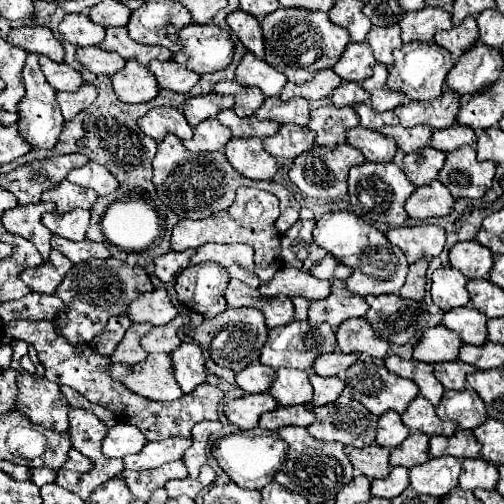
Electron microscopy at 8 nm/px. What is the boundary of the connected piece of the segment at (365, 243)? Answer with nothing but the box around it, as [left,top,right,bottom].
[314,211,408,295]

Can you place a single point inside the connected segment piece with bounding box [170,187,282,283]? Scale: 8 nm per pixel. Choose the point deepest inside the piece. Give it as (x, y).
(250, 220)

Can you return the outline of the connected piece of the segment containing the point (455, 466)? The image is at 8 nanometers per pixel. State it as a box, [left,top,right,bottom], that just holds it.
[410,457,460,497]

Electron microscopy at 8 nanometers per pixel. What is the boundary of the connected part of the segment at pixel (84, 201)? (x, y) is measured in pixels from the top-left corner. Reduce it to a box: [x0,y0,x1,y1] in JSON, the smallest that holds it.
[42,181,98,213]

